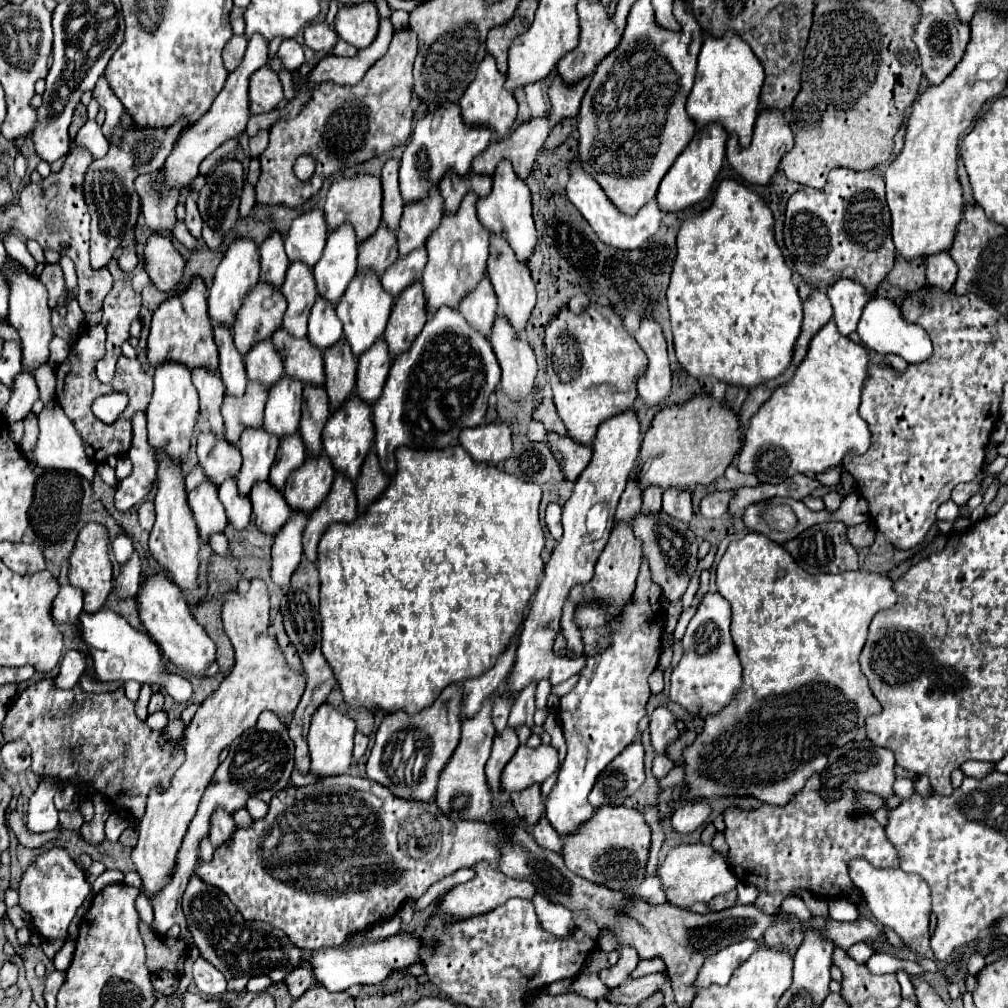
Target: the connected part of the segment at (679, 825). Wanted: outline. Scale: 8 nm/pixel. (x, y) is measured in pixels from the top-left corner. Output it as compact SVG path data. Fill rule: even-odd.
M707 802L679 806L671 816L671 826L679 834L691 834L703 826L711 816L711 806Z

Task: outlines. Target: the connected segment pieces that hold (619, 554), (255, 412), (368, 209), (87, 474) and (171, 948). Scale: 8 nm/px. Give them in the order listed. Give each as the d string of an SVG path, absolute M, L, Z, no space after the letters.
M625 522L617 524L611 530L611 536L595 564L595 574L587 584L577 584L569 598L579 604L581 600L589 600L589 598L599 598L605 600L609 604L609 610L615 614L623 608L623 604L627 602L627 598L631 596L631 590L635 590L635 580L637 580L637 572L639 572L639 564L641 564L641 540L633 534L633 528Z
M247 382L243 396L227 394L221 408L225 420L225 438L237 444L243 428L261 426L265 402L267 402L267 388L261 382Z
M357 174L353 178L335 180L329 188L327 202L325 202L325 218L327 218L329 230L339 226L341 222L351 222L359 242L363 242L363 238L369 238L381 224L381 214L383 214L381 204L383 204L383 188L381 188L379 176Z
M47 402L43 412L39 414L39 448L35 448L31 452L29 462L35 462L41 468L67 468L67 470L77 470L85 480L93 480L93 476L97 474L97 466L95 462L91 462L91 458L87 458L85 448L83 448L83 440L77 434L75 426L71 424L71 420L63 414L63 410L59 410L57 402Z
M139 922L139 932L141 932L143 944L145 944L149 972L167 970L173 976L181 978L185 960L189 956L189 946L187 946L185 938L183 936L169 938L169 936L153 934L145 922Z

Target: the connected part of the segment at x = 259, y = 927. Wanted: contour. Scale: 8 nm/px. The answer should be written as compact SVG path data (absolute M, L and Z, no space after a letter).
M191 876L183 894L183 912L187 918L187 930L191 932L199 954L225 974L229 990L243 990L249 978L259 974L269 976L273 982L281 982L301 964L299 958L303 952L297 946L291 946L291 940L281 930L267 922L245 920L227 894L215 890L215 886L205 886L205 882L197 876Z

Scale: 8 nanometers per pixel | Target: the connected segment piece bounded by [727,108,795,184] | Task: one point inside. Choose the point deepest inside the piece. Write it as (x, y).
(772, 138)

